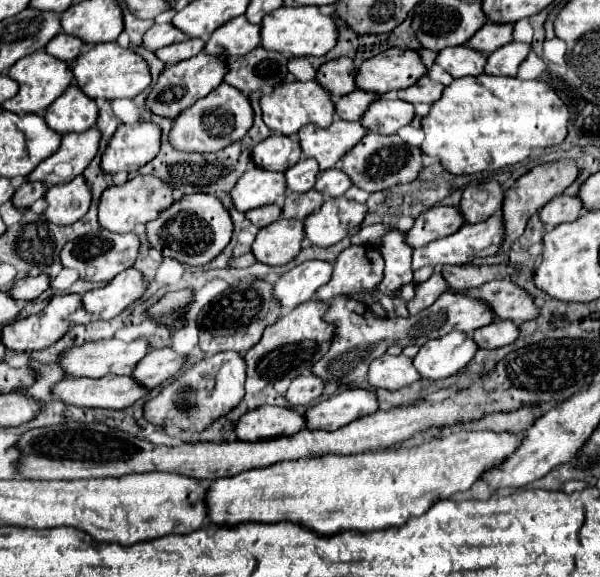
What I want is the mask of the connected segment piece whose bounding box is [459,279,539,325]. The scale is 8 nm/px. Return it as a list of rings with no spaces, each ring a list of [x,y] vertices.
[[[511,279],[489,281],[481,287],[475,287],[471,291],[459,291],[459,293],[471,299],[485,301],[499,319],[509,319],[517,325],[531,321],[539,315],[539,307],[533,303],[533,297],[523,289],[519,289]]]

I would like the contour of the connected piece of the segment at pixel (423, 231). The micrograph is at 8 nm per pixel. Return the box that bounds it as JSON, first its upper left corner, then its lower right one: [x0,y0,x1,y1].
[405,207,463,249]

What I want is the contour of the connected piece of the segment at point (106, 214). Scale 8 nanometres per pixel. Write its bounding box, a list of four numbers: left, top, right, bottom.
[97,175,175,233]

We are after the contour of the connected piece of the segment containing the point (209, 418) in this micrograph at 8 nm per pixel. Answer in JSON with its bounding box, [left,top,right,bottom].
[143,351,245,433]

